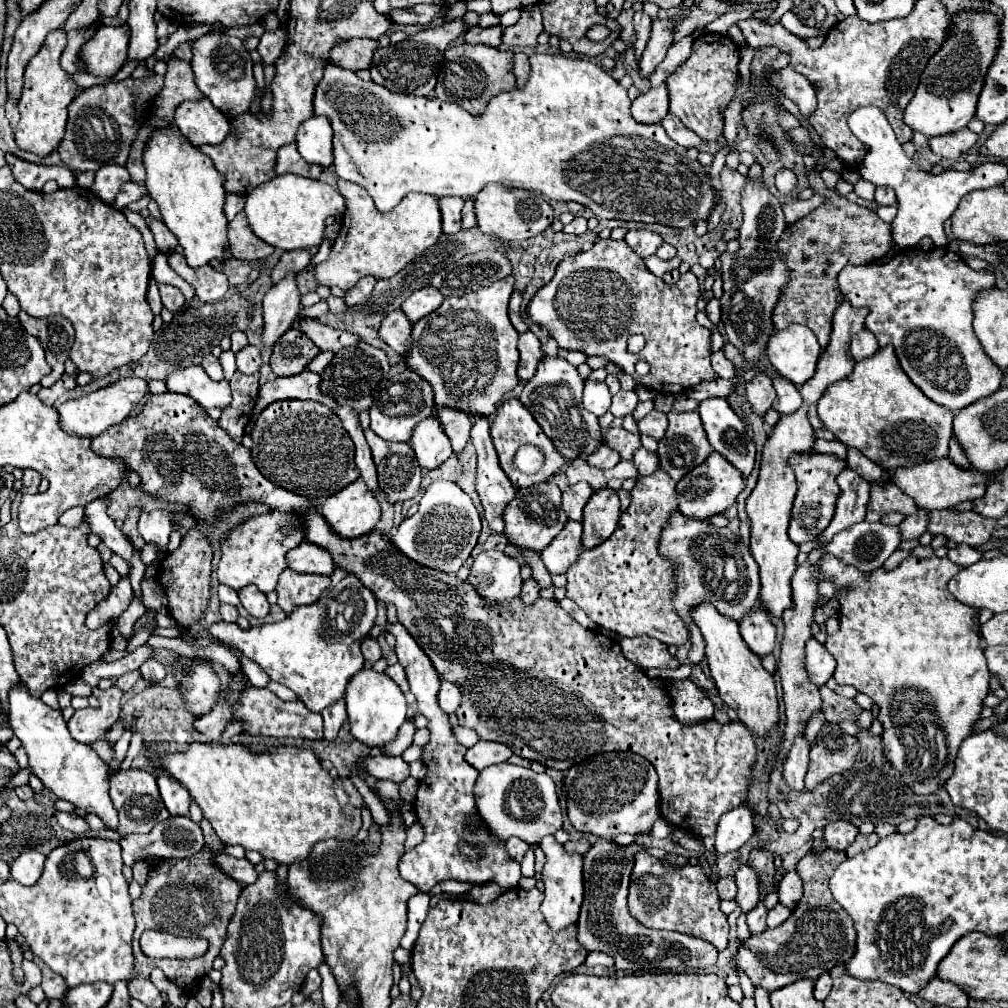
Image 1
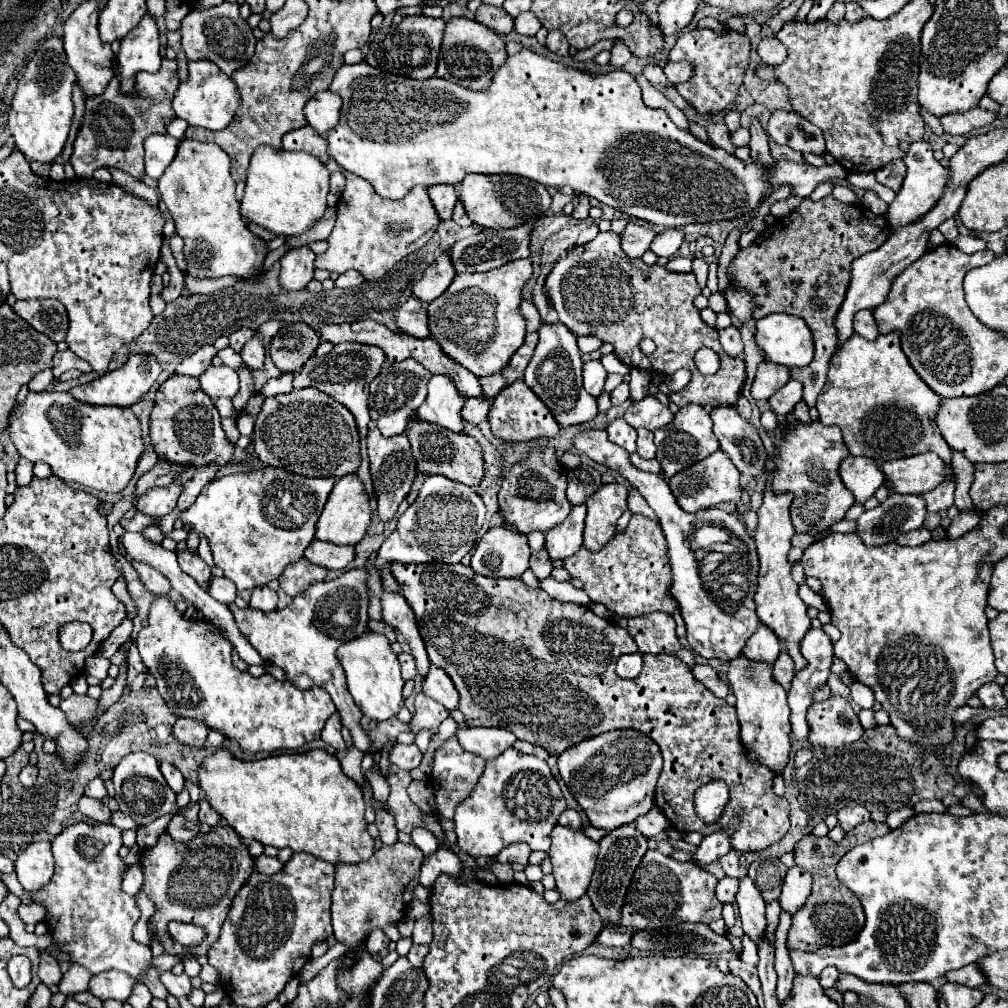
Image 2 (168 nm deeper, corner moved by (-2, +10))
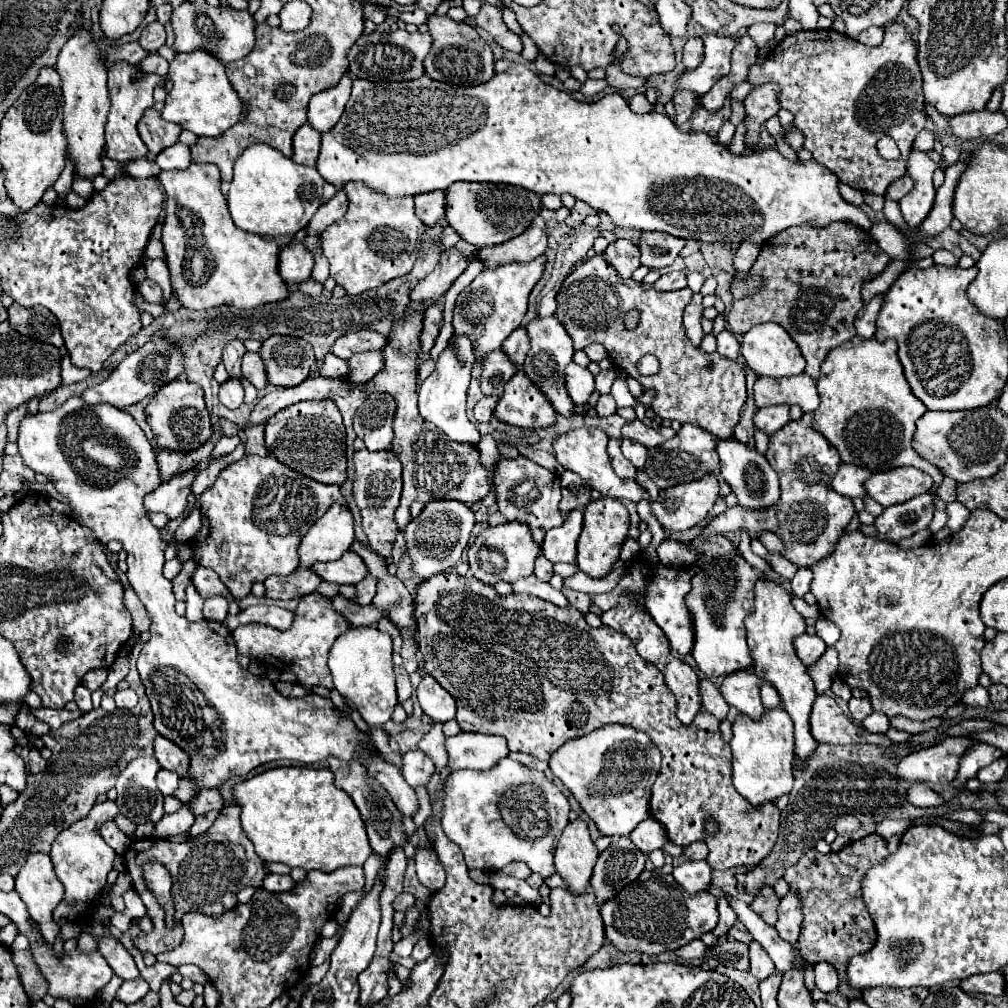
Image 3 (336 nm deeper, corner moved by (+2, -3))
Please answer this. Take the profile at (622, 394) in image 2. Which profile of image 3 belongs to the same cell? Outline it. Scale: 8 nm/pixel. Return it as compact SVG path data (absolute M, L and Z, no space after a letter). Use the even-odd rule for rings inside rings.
M607 393L607 395L601 395L601 397L599 397L599 401L597 401L595 409L599 411L599 415L601 415L601 417L609 417L611 413L615 413L617 405L615 405L615 399Z

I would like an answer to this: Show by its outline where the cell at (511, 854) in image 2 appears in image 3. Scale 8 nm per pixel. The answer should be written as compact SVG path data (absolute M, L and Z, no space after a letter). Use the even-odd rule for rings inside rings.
M509 863L503 867L503 873L519 877L519 879L527 879L531 875L531 869L525 863Z

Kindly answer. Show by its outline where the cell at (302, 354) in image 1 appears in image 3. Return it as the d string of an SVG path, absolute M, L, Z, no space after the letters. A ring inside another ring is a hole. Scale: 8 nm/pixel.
M283 335L269 337L261 345L259 355L265 361L269 383L277 387L299 385L309 377L317 363L313 347L307 341Z

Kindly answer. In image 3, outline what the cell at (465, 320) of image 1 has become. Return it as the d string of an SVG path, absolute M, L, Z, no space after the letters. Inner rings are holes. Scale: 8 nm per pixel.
M535 257L527 263L507 263L493 269L483 269L471 285L467 285L455 303L455 337L469 335L475 345L477 361L483 361L483 357L495 349L501 347L501 343L521 325L525 313L527 313L527 297L537 285L537 281L543 277L547 257Z

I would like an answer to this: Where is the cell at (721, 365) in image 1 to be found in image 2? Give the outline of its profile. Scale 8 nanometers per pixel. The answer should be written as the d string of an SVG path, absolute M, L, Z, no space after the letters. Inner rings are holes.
M729 326L719 332L719 342L723 346L723 352L727 356L739 356L743 352L743 342L739 336L739 330L735 326Z

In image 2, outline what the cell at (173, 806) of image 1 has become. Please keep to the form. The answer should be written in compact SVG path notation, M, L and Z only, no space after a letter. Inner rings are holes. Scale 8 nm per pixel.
M161 762L161 774L165 776L165 780L167 780L167 784L171 786L171 790L175 792L175 794L179 794L181 790L183 790L183 774L173 766L173 764L169 764L169 762Z

